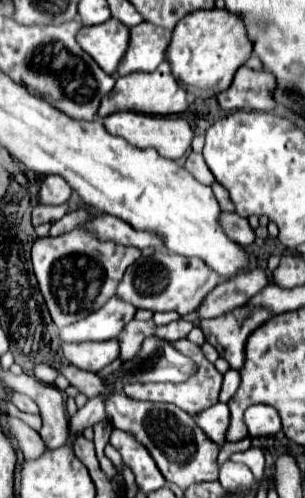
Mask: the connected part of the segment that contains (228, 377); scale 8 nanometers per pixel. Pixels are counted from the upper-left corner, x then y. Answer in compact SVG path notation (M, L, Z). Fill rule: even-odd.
M229 369L229 371L225 373L225 379L223 379L223 387L221 387L221 397L219 397L219 401L221 401L221 403L227 403L227 401L235 395L239 383L241 383L239 371Z

